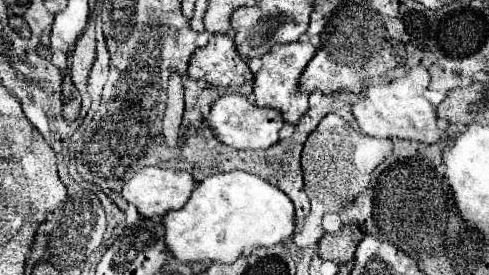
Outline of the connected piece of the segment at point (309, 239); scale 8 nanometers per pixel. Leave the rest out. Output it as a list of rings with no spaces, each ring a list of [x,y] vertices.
[[[326,115],[320,125],[308,135],[308,141],[302,151],[302,171],[304,171],[304,187],[312,201],[312,211],[304,221],[304,229],[294,235],[294,243],[298,247],[312,247],[324,235],[322,217],[324,213],[336,213],[344,205],[342,195],[356,195],[366,189],[372,171],[392,155],[390,139],[374,139],[364,133],[354,131],[344,119],[338,115]]]

